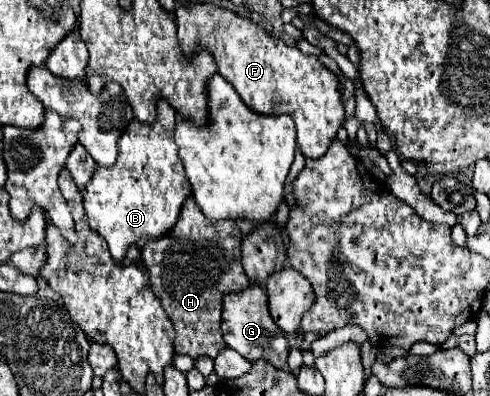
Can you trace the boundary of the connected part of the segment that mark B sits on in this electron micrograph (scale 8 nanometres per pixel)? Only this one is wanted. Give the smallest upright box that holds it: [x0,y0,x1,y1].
[83,100,191,262]

